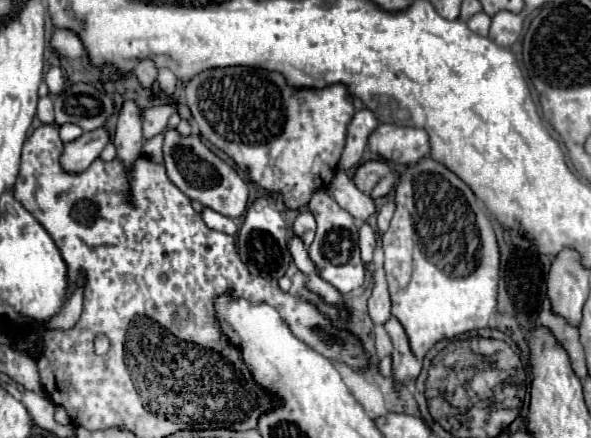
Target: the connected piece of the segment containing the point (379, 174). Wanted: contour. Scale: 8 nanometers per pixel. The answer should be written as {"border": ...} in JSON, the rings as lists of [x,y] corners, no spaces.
{"border":[[[367,161],[363,163],[353,177],[359,191],[377,199],[377,195],[387,195],[393,187],[393,171],[385,161]]]}

